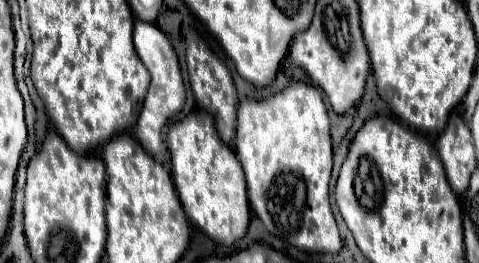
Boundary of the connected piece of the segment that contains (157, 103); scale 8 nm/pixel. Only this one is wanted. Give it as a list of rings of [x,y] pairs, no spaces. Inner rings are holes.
[[[136,21],[134,23],[134,47],[136,53],[140,57],[140,61],[144,63],[144,67],[148,69],[152,83],[138,119],[138,141],[142,143],[142,147],[160,163],[168,161],[168,153],[162,141],[162,127],[166,125],[168,117],[176,115],[182,111],[184,107],[184,79],[180,73],[180,63],[176,57],[176,51],[172,49],[168,37],[154,25],[154,23],[144,23],[144,21]]]

